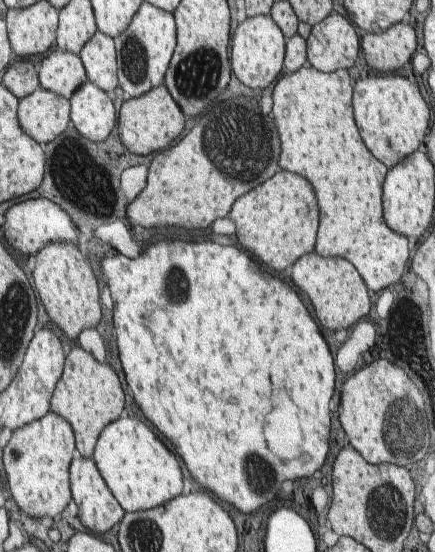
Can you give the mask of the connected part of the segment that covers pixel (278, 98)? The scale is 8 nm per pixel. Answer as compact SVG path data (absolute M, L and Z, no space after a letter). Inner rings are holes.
M308 63L295 73L283 75L283 79L275 83L272 114L275 123L279 125L279 135L283 137L283 159L279 159L279 165L307 177L315 189L319 211L323 211L323 221L320 222L321 227L318 226L314 252L323 257L346 259L358 268L367 287L379 292L388 286L398 285L411 253L407 239L399 235L385 220L382 197L389 168L378 157L373 157L367 146L363 145L351 109L351 89L353 85L346 69L323 73Z

